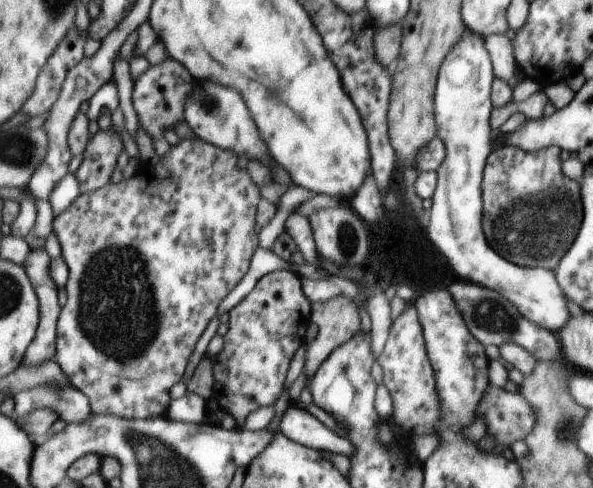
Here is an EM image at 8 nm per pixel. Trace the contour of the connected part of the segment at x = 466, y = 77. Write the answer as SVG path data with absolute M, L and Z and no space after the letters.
M466 30L443 61L435 86L436 122L440 122L440 142L446 156L436 170L438 182L428 212L428 236L462 280L496 290L502 298L512 302L528 322L558 336L568 324L570 312L554 274L542 268L520 268L500 258L486 244L482 234L482 182L484 166L492 149L489 116L494 78L483 37Z

